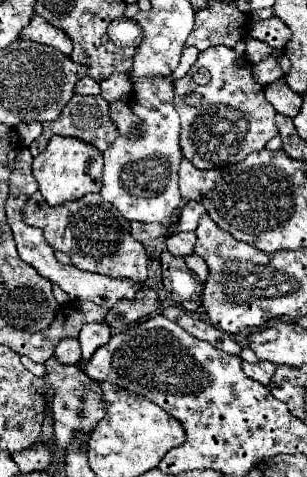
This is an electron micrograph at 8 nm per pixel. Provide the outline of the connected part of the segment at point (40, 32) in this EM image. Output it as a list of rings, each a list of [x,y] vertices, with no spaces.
[[[35,16],[35,18],[31,20],[31,24],[23,28],[21,38],[29,38],[29,40],[33,40],[33,42],[41,42],[41,44],[53,46],[53,48],[61,50],[61,52],[67,54],[67,56],[69,56],[71,50],[73,50],[73,44],[71,44],[69,36],[67,36],[61,28],[49,24],[49,22],[47,22],[45,18],[41,18],[41,16]]]

